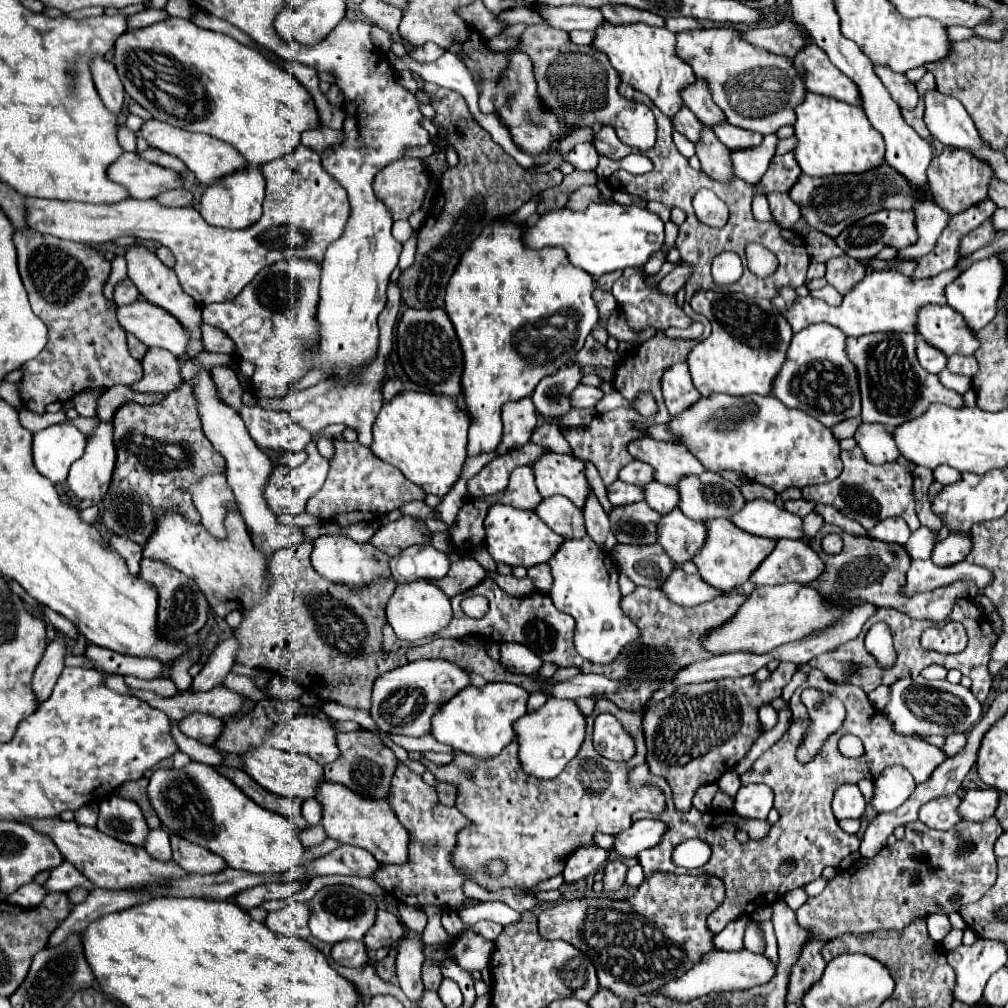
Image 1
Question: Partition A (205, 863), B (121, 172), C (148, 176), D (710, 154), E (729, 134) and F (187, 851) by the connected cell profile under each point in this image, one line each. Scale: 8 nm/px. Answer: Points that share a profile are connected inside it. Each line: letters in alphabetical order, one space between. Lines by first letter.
A F
B C
D
E

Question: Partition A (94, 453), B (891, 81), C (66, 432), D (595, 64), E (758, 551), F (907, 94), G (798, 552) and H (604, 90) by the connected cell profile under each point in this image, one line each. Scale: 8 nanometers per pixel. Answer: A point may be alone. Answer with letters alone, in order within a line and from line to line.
A
B F
C
D H
E
G

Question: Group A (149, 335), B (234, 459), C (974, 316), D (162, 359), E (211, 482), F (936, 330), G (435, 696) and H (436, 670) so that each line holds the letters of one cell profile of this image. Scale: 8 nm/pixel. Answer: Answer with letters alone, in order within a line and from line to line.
A
B
C
D
E
F
G H

